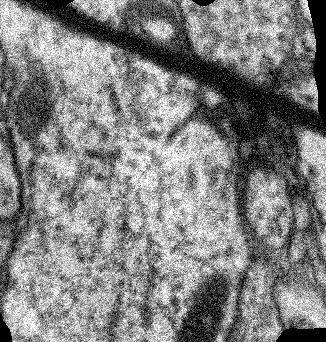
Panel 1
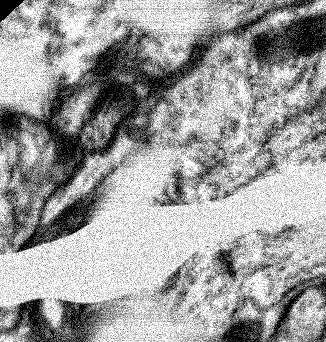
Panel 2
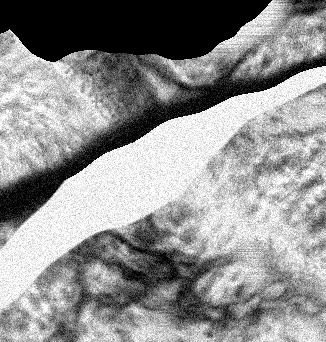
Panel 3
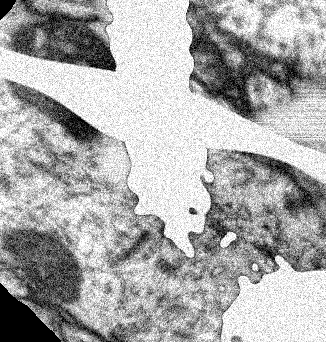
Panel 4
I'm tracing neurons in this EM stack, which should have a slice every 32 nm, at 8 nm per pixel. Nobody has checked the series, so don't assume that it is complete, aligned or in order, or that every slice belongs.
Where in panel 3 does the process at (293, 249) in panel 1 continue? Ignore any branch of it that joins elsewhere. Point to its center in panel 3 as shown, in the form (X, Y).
(277, 290)

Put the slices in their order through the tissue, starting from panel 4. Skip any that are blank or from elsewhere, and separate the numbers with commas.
4, 3, 2, 1

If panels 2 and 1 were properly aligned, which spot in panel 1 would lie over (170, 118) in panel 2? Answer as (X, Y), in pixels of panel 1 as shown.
(214, 163)

